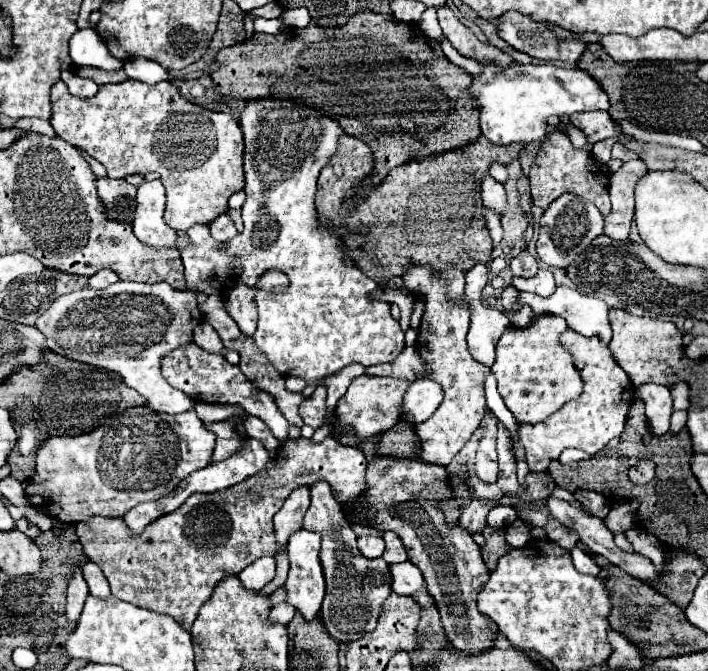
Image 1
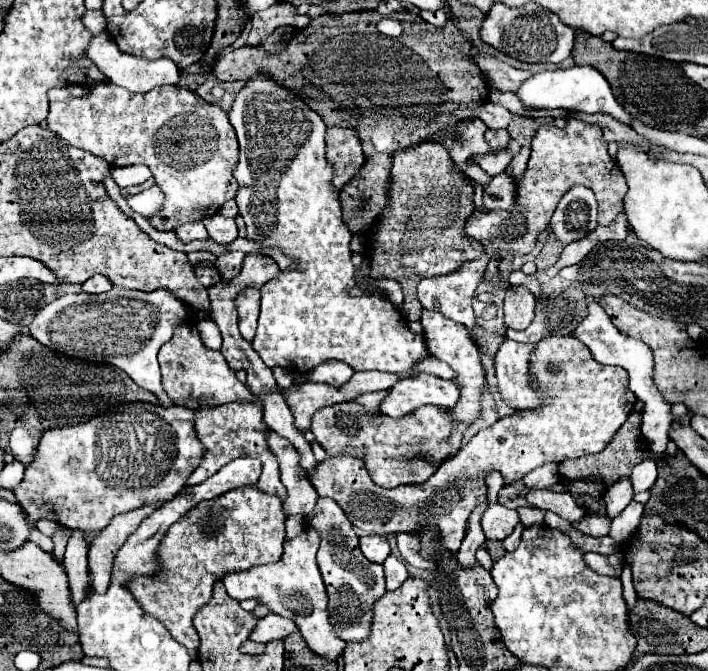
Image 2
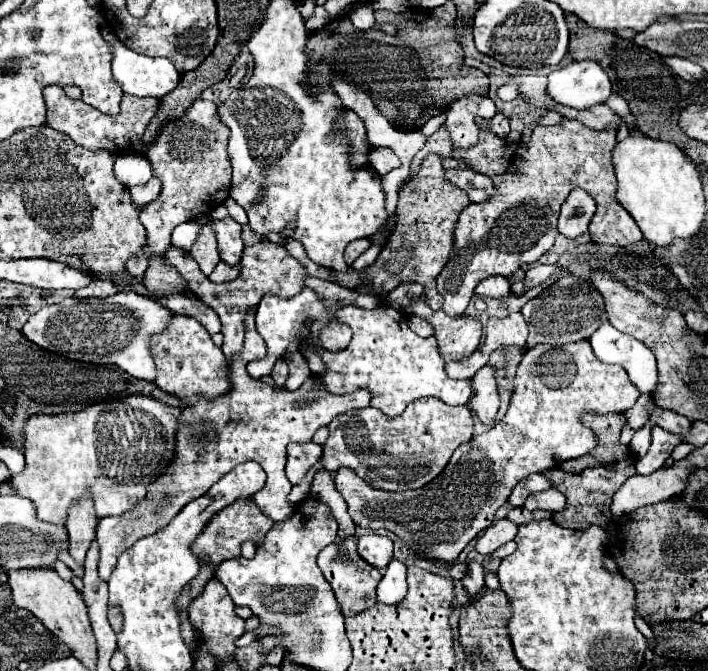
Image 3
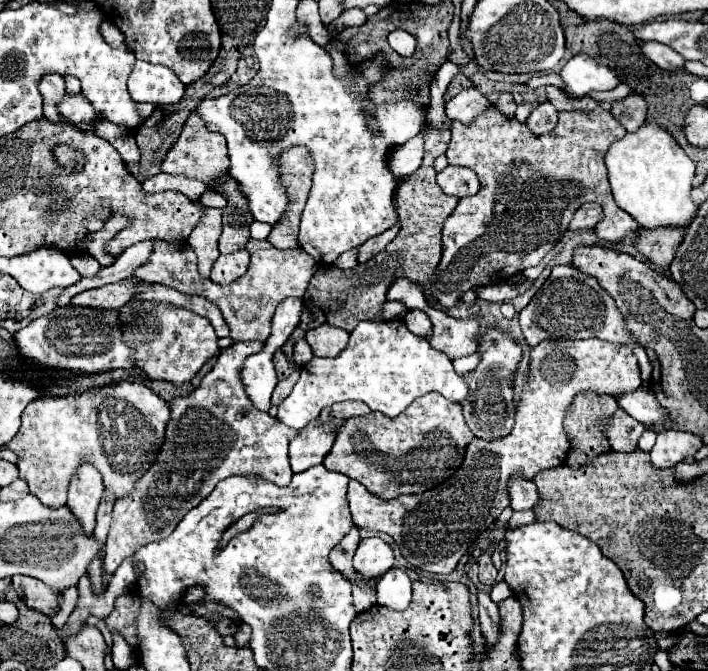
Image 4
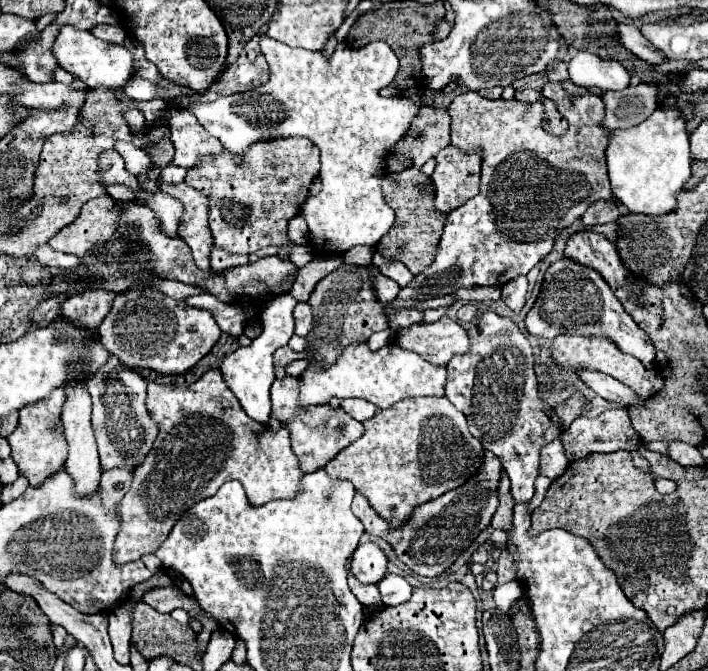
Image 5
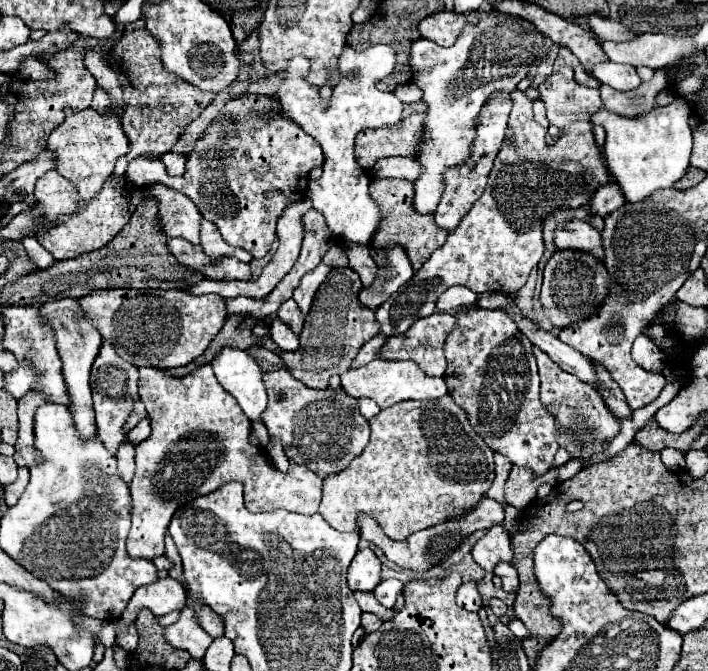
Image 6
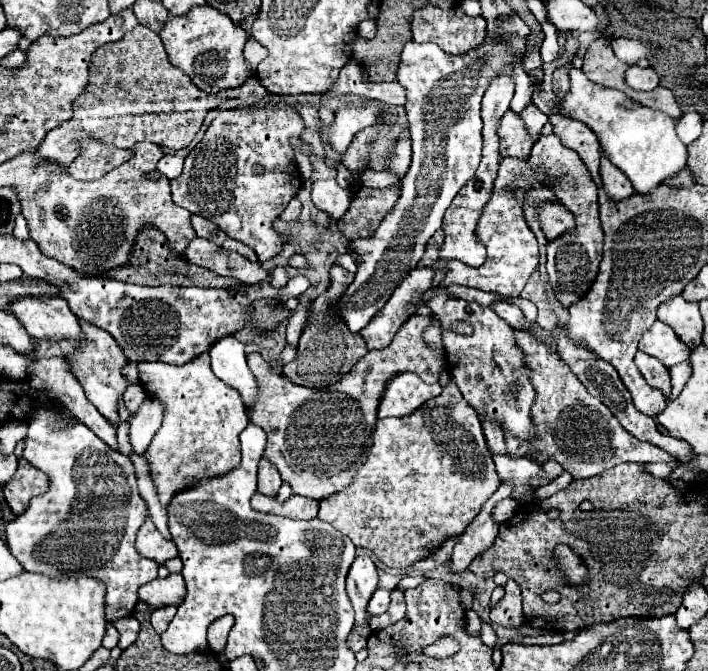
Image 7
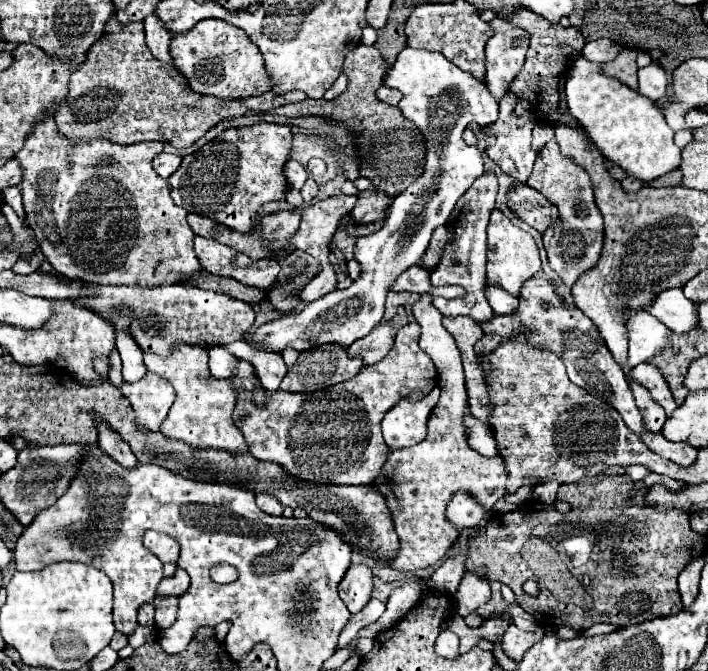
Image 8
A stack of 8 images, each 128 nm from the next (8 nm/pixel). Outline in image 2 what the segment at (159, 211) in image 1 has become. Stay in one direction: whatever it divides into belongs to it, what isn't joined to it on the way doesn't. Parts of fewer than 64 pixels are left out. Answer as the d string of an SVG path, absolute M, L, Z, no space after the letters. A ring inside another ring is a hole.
M154 184L152 188L148 188L136 196L130 196L128 204L134 212L142 214L144 218L150 218L158 212L158 208L162 208L162 190Z

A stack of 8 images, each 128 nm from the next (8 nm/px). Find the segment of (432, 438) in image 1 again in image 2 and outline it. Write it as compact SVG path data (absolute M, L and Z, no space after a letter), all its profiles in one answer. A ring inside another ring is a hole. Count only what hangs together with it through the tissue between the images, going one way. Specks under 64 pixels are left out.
M422 310L422 326L424 326L424 338L426 338L426 346L430 350L430 354L438 360L444 360L448 362L456 372L458 372L458 378L454 380L460 388L462 388L462 398L458 400L458 404L450 410L452 416L454 416L454 422L456 422L456 432L454 436L450 436L448 444L452 444L452 454L462 446L462 436L464 436L464 430L478 418L480 414L480 396L482 396L482 388L484 388L484 368L482 368L482 362L480 362L480 354L478 354L478 348L470 336L470 332L466 330L466 326L454 322L454 320L448 320L446 316L442 316L440 312L436 310Z

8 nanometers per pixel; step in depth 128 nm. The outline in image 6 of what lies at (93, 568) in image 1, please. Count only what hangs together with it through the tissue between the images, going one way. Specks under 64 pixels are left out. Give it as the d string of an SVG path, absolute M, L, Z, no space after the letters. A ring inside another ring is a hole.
M210 364L186 376L172 376L160 368L138 368L138 372L152 434L136 446L136 474L130 482L132 528L126 548L132 558L164 556L164 532L174 510L234 480L244 484L244 500L252 512L288 510L308 516L318 512L322 480L302 464L290 462L288 474L268 464L266 450L250 444L250 420L234 396L218 384ZM360 398L360 400L358 400L358 408L360 408L360 412L362 412L362 416L364 416L366 420L374 418L374 416L380 412L378 404L376 404L374 400L370 400L370 398Z

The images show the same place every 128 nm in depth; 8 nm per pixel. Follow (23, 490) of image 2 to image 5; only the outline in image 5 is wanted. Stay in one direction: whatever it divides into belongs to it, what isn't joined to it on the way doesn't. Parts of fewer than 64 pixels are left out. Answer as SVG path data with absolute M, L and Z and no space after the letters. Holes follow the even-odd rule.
M110 356L110 360L88 378L86 388L94 402L92 426L96 432L102 470L112 470L122 464L134 470L134 466L138 466L144 460L158 434L158 426L150 420L150 414L146 412L144 378L136 370L124 366L116 356ZM60 387L50 392L46 398L32 402L22 408L18 428L8 436L12 458L18 464L18 472L30 480L30 486L42 484L42 480L50 478L58 468L66 462L66 438L62 432L60 412L66 400L66 388Z

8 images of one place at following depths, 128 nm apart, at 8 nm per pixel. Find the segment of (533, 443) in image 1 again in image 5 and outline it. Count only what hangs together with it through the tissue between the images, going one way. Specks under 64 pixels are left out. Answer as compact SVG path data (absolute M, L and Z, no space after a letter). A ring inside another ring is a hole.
M562 334L562 336L558 336L554 340L552 356L566 370L576 370L578 366L586 366L586 368L594 368L598 372L604 372L604 374L616 378L618 382L622 382L624 386L632 388L642 398L654 396L656 392L660 392L660 388L664 384L662 378L658 378L654 372L646 370L638 358L634 358L630 354L624 354L620 348L616 348L614 342L610 342L608 338L602 338L602 336L570 336L570 334ZM554 440L550 444L546 444L546 448L542 448L542 456L540 456L540 474L548 476L548 478L556 478L562 476L562 472L566 472L568 468L568 458L564 456L562 444L560 440ZM486 452L484 464L474 478L470 478L464 486L446 492L438 500L430 500L430 504L418 508L418 512L414 512L414 516L410 518L410 524L404 524L402 528L390 528L374 512L374 508L366 504L366 498L358 494L354 496L352 512L364 524L364 532L384 538L394 548L398 560L404 562L414 574L434 578L440 576L446 568L450 568L456 562L456 558L476 540L476 536L490 526L492 516L498 508L496 488L500 472L502 472L500 460L496 456L490 456L490 452Z

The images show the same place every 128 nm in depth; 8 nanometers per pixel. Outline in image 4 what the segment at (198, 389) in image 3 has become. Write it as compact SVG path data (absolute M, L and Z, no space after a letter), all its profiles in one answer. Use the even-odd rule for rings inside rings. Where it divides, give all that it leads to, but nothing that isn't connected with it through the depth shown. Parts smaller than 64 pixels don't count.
M136 298L134 302L118 308L118 320L122 342L134 350L134 364L142 368L152 380L166 380L180 386L192 380L200 366L220 350L218 336L208 318L198 316L186 308Z

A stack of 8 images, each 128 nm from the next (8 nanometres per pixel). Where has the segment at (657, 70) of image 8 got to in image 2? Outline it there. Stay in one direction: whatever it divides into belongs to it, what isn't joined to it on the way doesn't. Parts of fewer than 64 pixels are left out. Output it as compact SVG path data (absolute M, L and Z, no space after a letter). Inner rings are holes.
M572 66L572 68L558 68L558 70L534 74L530 80L526 80L520 86L518 98L530 108L564 108L586 114L606 112L618 118L620 122L630 124L630 114L626 114L626 110L616 102L608 80L592 66Z

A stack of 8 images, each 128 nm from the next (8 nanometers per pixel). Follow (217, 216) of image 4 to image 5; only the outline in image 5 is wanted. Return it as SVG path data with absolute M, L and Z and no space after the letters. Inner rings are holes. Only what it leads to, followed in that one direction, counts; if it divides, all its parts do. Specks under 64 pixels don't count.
M160 184L160 190L182 202L184 214L180 218L178 236L192 248L198 268L210 270L208 254L212 248L212 234L208 228L208 204L202 192L188 184Z

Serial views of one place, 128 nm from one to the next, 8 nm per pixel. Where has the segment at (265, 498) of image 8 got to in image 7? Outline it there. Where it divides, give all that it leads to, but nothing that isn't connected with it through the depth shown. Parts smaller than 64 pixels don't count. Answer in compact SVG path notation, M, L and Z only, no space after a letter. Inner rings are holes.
M262 458L258 468L258 492L266 496L274 496L278 494L280 486L282 486L282 478L278 476L278 470L266 458Z

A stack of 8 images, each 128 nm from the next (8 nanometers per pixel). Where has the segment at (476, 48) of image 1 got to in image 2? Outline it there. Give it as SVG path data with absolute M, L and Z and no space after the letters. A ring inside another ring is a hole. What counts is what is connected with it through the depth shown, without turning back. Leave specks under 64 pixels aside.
M436 10L436 12L420 12L420 16L434 24L434 26L444 26L446 24L446 10ZM478 54L474 56L474 62L478 64L478 68L482 70L482 74L486 76L488 84L498 88L500 92L512 92L520 88L520 84L528 78L532 78L532 72L524 72L524 70L516 70L488 54Z

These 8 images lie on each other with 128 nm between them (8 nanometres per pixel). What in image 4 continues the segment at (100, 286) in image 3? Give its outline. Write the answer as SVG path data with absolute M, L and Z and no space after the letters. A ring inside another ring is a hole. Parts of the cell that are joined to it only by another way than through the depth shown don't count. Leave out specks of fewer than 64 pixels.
M126 278L126 280L110 284L110 286L102 286L102 288L96 288L96 290L86 290L86 292L72 298L72 306L114 310L114 308L120 308L126 302L130 302L138 294L138 288L142 284L144 282L140 282L140 280Z

